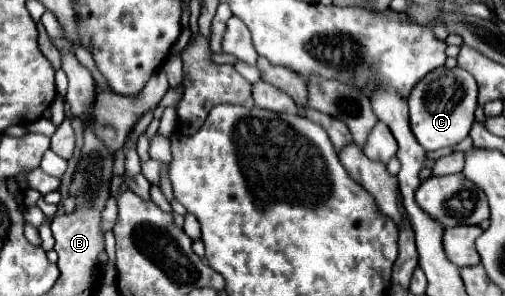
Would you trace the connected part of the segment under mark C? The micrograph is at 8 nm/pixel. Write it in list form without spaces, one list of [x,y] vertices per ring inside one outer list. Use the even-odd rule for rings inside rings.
[[[446,67],[434,69],[412,89],[412,93],[408,97],[412,133],[416,135],[418,143],[426,151],[454,147],[468,135],[468,131],[474,123],[476,105],[478,105],[478,85],[468,71],[464,71],[460,67],[454,67],[452,71],[448,71]],[[432,81],[436,81],[440,85],[440,91],[438,89],[430,91]]]

